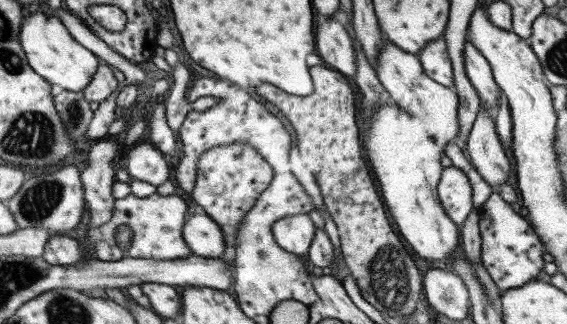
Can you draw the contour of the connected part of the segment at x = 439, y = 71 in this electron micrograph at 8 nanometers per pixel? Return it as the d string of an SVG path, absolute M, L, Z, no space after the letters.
M444 35L428 42L419 52L425 74L445 87L457 92L454 86L452 62L448 53L447 41Z

